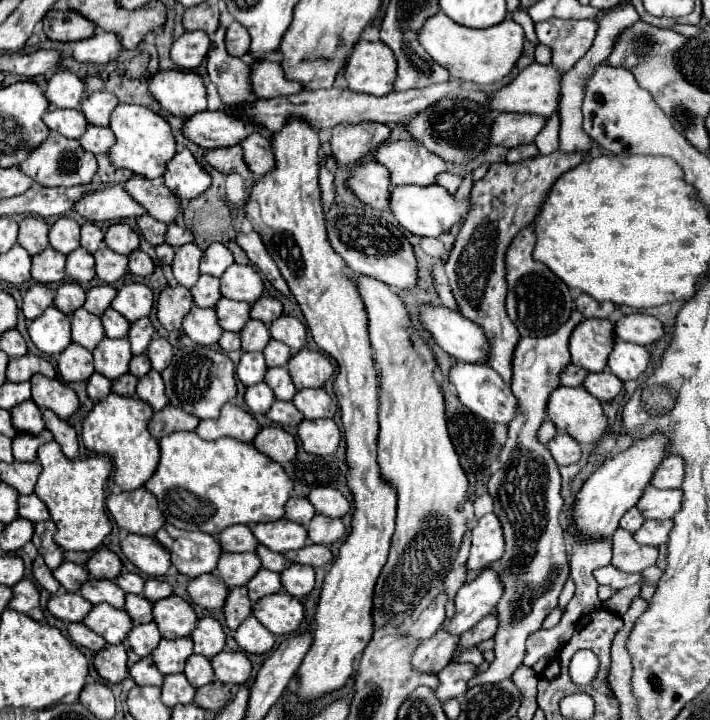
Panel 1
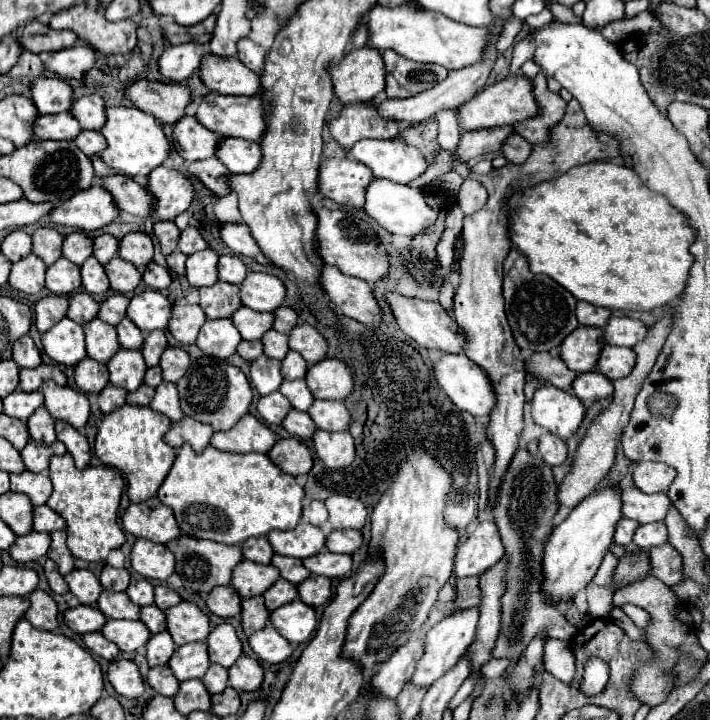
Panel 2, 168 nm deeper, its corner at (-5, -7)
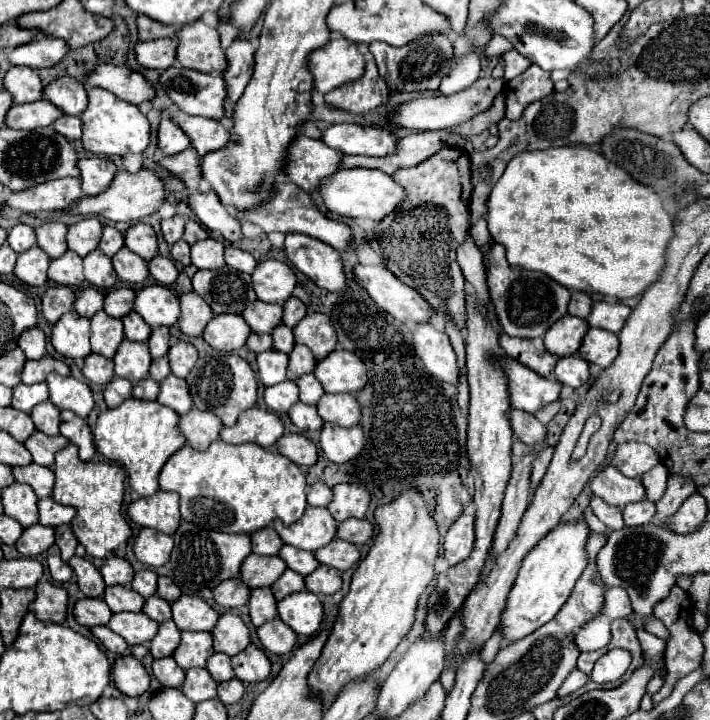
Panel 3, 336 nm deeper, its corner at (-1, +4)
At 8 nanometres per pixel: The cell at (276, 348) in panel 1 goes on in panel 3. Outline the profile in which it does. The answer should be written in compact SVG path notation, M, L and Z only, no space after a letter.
M295 344L289 354L289 366L287 366L287 380L297 380L303 374L313 372L317 360L313 358L311 350L303 344Z

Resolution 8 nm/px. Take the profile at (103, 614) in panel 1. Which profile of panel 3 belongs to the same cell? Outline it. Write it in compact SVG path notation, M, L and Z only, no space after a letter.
M121 612L121 614L113 614L107 626L115 634L123 636L129 646L135 646L141 642L149 642L151 636L155 636L159 624L143 612L135 612L135 614L133 612Z

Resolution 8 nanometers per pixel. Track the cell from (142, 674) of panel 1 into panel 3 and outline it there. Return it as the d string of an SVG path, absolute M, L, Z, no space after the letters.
M159 658L153 662L153 674L155 678L163 684L163 686L175 686L179 688L185 680L185 672L179 672L179 666L175 664L175 660L169 658Z

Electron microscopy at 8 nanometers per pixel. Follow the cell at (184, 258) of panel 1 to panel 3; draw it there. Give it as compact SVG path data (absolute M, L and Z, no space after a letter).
M213 238L199 240L195 246L191 246L191 264L197 270L217 270L225 264L223 250L225 246Z

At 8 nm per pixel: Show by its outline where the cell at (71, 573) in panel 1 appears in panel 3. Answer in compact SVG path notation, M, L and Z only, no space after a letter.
M73 556L69 560L69 566L73 568L75 576L77 576L77 584L79 584L79 590L89 596L89 598L99 598L105 590L105 582L103 582L103 576L101 572L87 560L87 558L81 558L81 556Z

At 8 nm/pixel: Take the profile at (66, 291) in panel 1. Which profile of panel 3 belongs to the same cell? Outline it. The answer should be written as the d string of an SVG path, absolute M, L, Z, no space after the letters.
M87 286L87 288L83 288L83 290L79 290L77 292L77 298L75 298L75 310L81 314L81 316L85 316L85 318L89 318L89 316L93 316L95 312L99 312L99 310L103 310L103 294L97 290L97 288L91 288L91 286Z

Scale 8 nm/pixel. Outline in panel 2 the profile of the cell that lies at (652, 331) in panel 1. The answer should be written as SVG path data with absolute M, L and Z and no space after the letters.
M611 317L603 327L603 335L605 335L605 343L609 345L633 347L647 335L647 327L637 319Z

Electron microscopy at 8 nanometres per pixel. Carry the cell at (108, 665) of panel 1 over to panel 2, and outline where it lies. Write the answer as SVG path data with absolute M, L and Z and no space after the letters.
M127 659L113 661L109 665L107 677L109 677L111 685L115 687L117 695L121 695L125 699L139 699L145 693L143 677L133 661L127 661Z

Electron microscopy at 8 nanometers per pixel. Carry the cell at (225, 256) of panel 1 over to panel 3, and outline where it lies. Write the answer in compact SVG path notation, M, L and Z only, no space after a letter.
M233 246L225 248L225 264L231 266L231 268L235 268L235 270L239 270L239 272L249 272L249 274L257 266L255 258L249 252L243 252L243 250L233 248Z

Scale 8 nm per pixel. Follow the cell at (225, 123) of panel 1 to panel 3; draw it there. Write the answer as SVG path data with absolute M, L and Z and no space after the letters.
M163 118L159 124L159 150L171 156L187 150L189 146L191 142L187 140L187 134L171 118Z

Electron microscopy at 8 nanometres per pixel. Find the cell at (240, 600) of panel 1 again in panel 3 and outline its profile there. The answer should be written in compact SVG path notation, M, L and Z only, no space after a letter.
M255 588L249 598L249 616L255 628L277 616L277 600L271 594L271 588Z

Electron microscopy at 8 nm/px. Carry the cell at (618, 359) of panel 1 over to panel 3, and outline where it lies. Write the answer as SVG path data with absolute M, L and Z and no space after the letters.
M591 328L587 332L587 336L583 338L579 354L583 358L587 358L589 364L607 368L613 364L615 356L619 354L619 338L613 332Z

